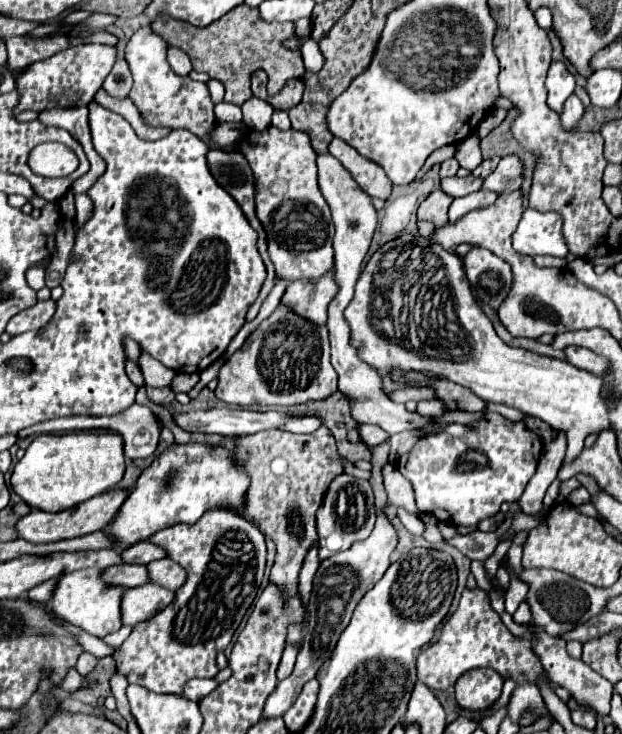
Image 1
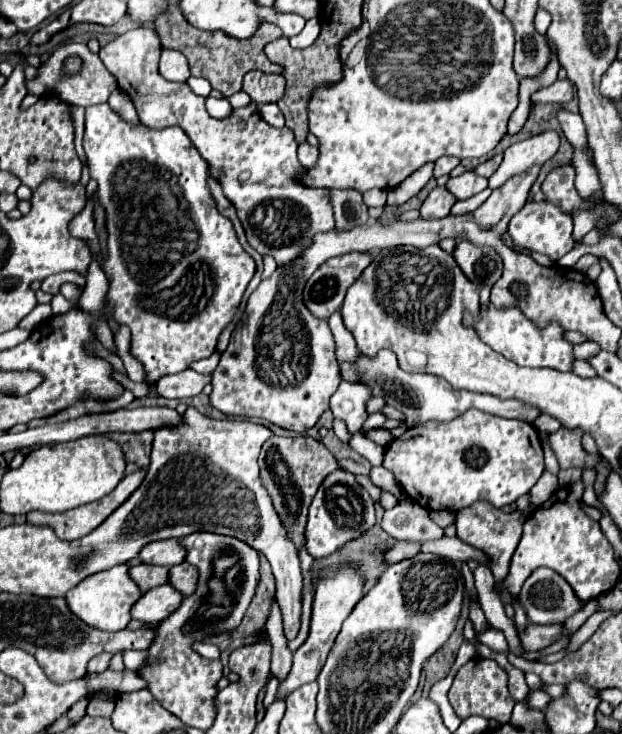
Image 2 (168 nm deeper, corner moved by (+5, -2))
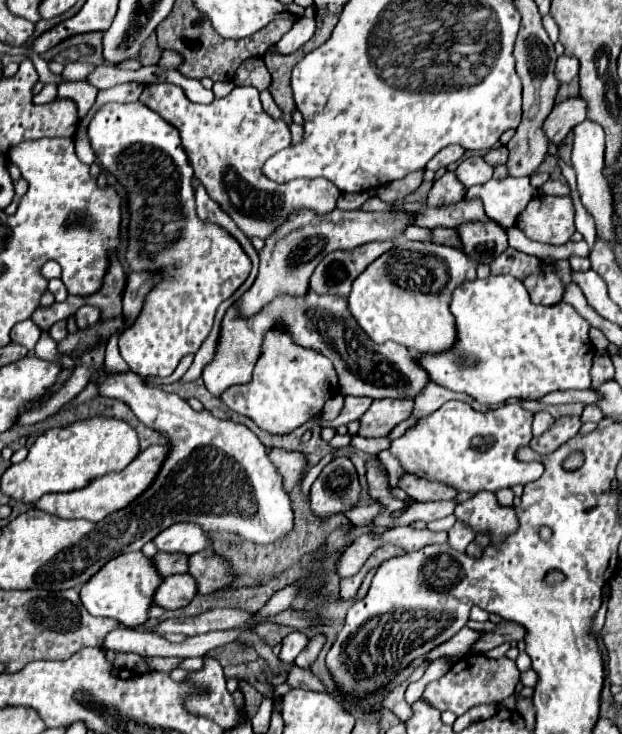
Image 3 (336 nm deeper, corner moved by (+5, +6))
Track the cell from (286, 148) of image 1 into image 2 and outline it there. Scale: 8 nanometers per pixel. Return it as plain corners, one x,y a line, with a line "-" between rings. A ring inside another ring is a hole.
136,28
112,40
98,56
116,76
118,88
132,98
142,124
154,128
180,126
188,134
208,162
210,176
220,182
224,196
236,208
248,244
260,254
272,254
278,264
294,260
310,246
314,234
334,228
330,192
302,186
296,180
296,172
304,168
296,158
298,144
294,132
266,124
254,102
246,108
234,108
228,118
210,118
204,98
196,96
188,84
168,82
160,76
160,50
162,46
154,30

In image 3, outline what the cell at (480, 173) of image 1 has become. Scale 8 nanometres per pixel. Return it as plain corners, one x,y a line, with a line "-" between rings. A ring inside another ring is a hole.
500,146
500,148
494,148
490,150
484,160
490,164
490,166
500,166
500,164
506,164
508,160
508,148
506,146

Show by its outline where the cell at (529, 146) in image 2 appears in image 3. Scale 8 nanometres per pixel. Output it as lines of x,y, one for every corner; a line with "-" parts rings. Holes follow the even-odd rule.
570,98
550,112
550,116
544,120
544,134
548,142
560,144
564,136
586,118
586,104
582,98

